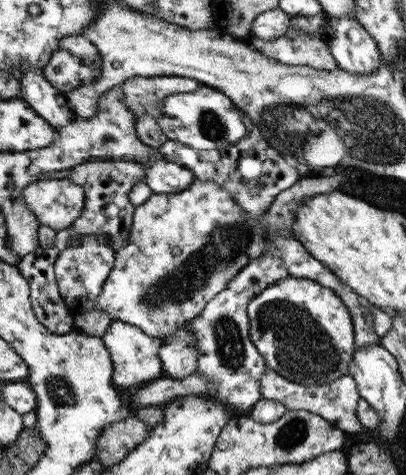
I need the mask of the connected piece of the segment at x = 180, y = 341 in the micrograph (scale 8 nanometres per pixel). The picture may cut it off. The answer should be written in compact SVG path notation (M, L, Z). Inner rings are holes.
M185 322L176 334L163 340L161 359L164 373L172 379L187 378L199 368L199 351L190 338L187 325Z

